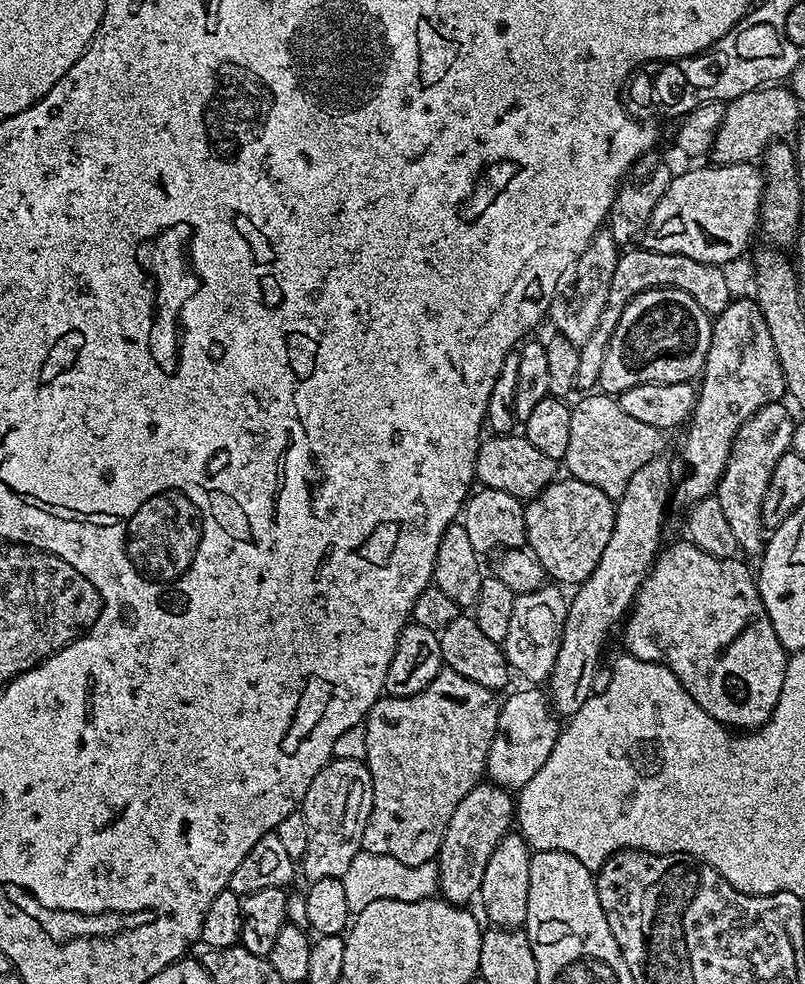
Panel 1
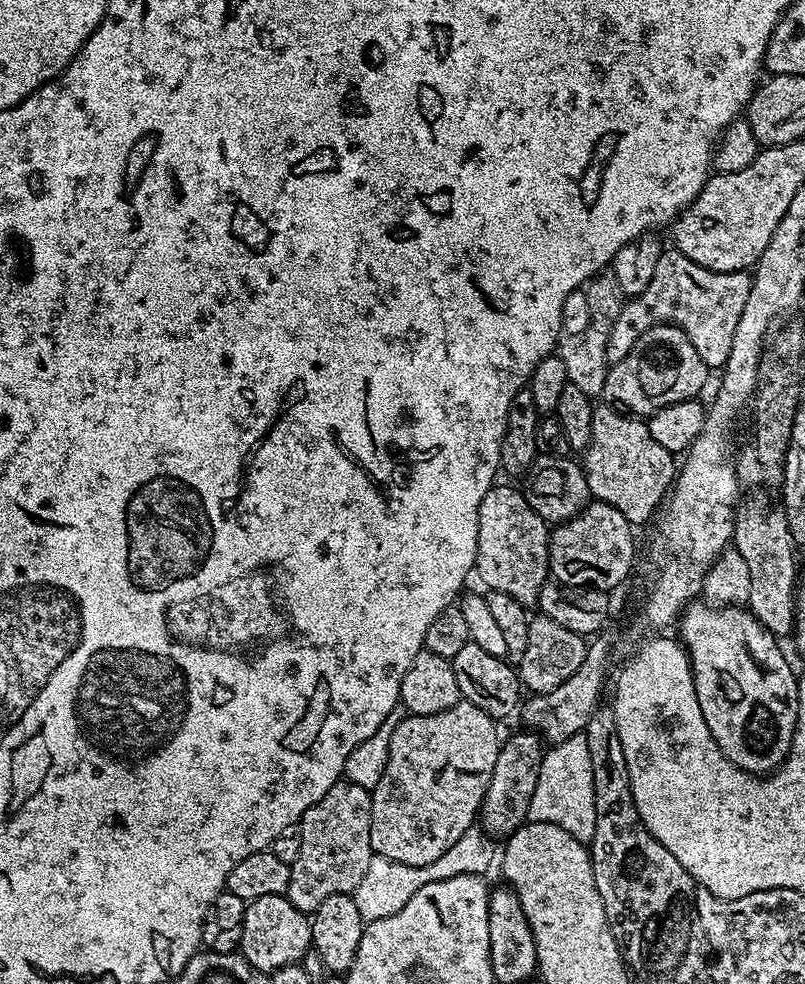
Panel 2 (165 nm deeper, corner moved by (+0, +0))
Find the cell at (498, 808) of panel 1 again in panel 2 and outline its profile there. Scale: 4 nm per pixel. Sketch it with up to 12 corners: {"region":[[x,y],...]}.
{"region":[[501,743],[479,827],[507,838],[528,820],[545,745]]}

